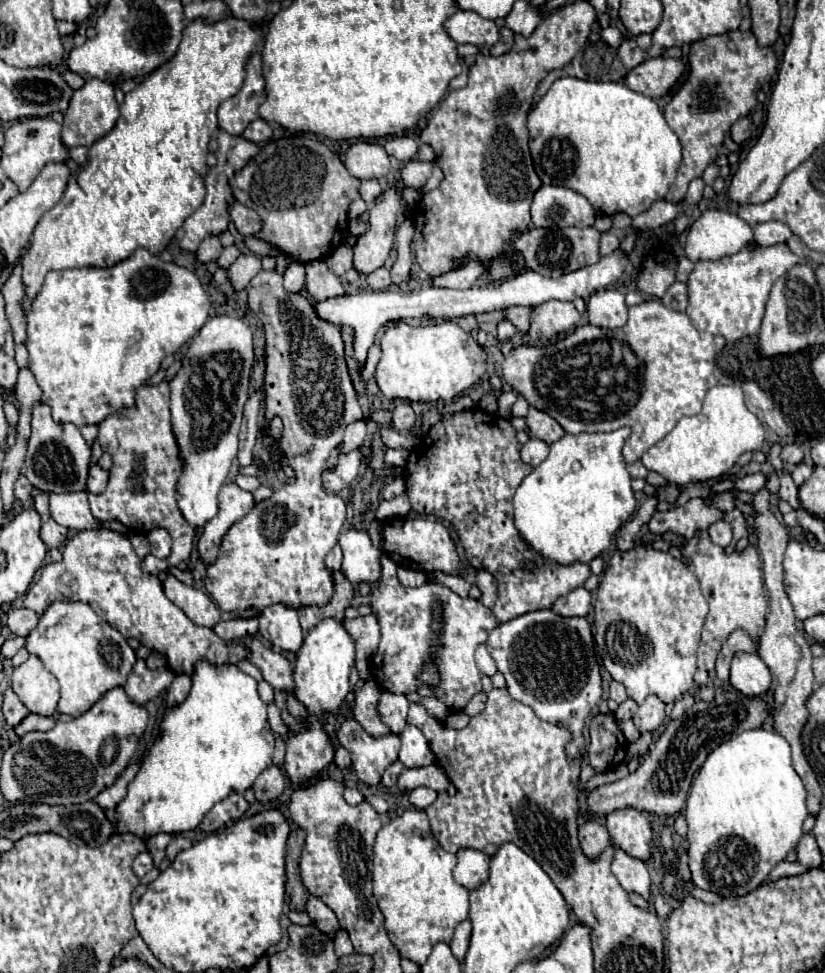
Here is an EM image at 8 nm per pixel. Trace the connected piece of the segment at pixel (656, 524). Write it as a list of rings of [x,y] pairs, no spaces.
[[[693,498],[685,506],[677,506],[667,512],[655,512],[649,520],[649,530],[653,534],[675,532],[691,538],[697,530],[707,530],[709,524],[721,520],[721,516],[721,510],[705,506],[701,498]]]

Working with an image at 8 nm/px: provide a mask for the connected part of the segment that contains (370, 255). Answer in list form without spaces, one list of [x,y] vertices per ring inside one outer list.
[[[389,186],[369,212],[369,230],[355,244],[353,266],[361,274],[371,274],[383,266],[395,240],[395,220],[401,208],[401,192]]]

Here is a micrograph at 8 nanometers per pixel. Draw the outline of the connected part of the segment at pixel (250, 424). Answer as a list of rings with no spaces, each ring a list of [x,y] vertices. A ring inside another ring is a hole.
[[[255,392],[247,404],[245,404],[245,414],[240,427],[239,435],[239,466],[249,466],[253,458],[253,444],[257,437],[257,414],[259,414],[259,402],[263,400],[263,392]]]

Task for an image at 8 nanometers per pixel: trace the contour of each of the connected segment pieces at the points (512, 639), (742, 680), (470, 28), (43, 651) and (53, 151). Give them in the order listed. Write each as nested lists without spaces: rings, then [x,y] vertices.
[[[535,610],[495,626],[485,644],[497,670],[507,680],[509,694],[531,706],[539,718],[563,726],[573,734],[573,742],[567,746],[569,756],[585,754],[585,720],[603,694],[601,668],[589,622],[585,618],[557,616],[553,610]]]
[[[737,652],[731,662],[731,686],[749,698],[761,696],[771,686],[771,670],[759,654]]]
[[[457,10],[445,20],[445,32],[457,44],[473,44],[477,48],[491,48],[499,40],[499,30],[493,20],[475,12]]]
[[[53,602],[39,618],[37,628],[29,632],[25,648],[59,680],[61,700],[57,710],[69,716],[81,716],[101,698],[103,692],[123,686],[137,662],[125,636],[101,620],[101,616],[97,616],[85,602]]]
[[[49,116],[15,120],[5,132],[5,144],[1,150],[3,150],[1,166],[21,192],[31,186],[31,182],[37,178],[45,164],[67,160],[67,148],[61,144],[61,124],[57,124]]]

